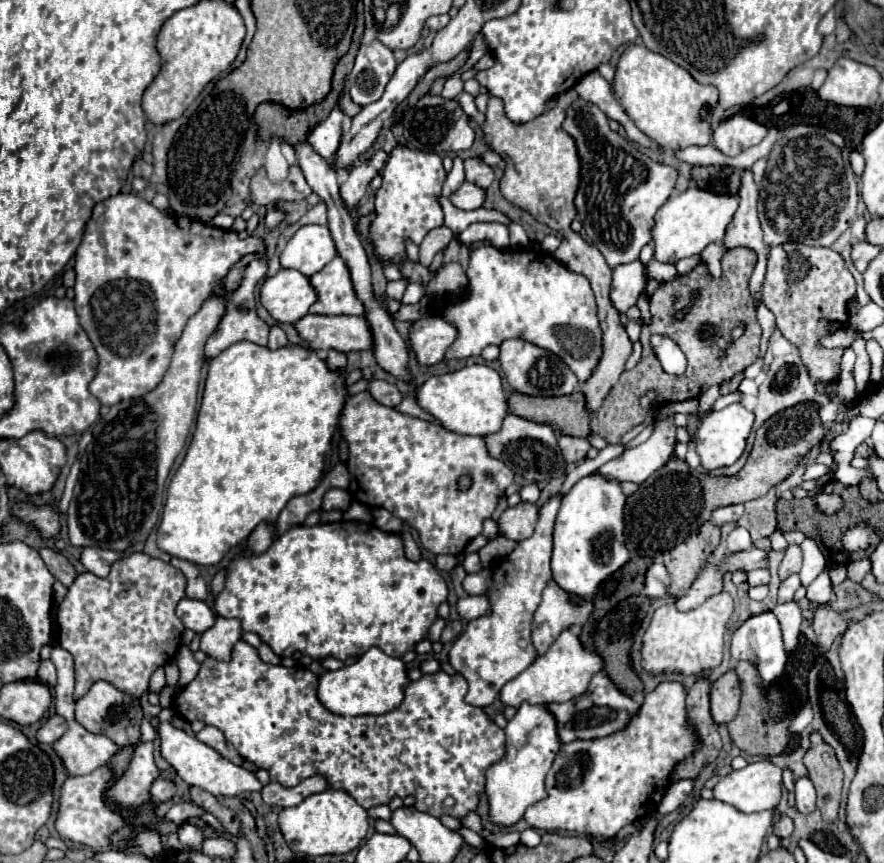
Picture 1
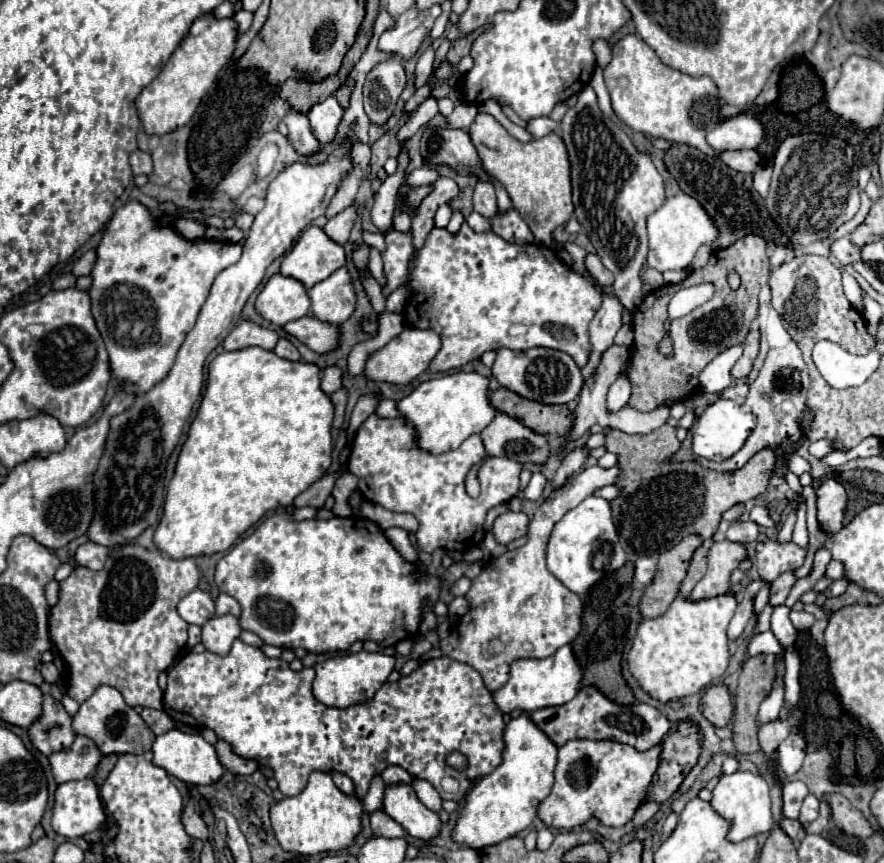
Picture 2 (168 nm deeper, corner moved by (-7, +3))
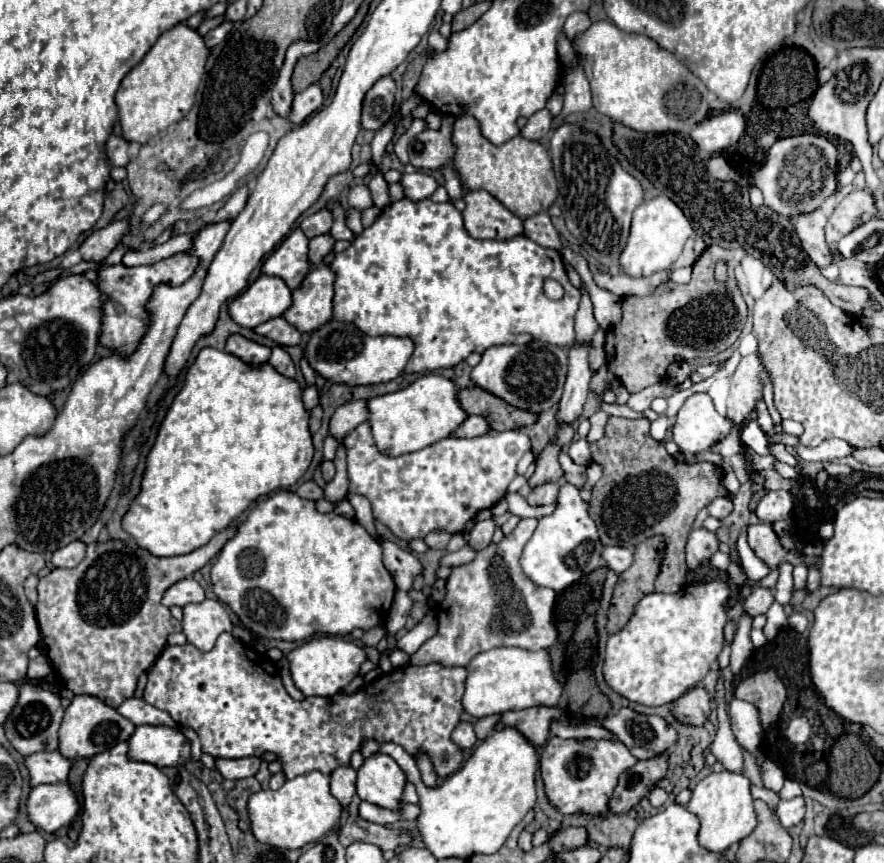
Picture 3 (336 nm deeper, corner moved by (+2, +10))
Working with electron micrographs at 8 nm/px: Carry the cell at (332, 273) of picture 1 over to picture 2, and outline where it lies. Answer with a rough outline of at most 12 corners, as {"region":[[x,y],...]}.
{"region":[[347,267],[309,289],[315,317],[341,325],[355,311]]}

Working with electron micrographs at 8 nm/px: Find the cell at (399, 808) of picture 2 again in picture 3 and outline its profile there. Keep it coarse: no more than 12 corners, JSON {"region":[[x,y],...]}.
{"region":[[372,754],[356,774],[356,794],[402,808],[406,776],[388,754]]}

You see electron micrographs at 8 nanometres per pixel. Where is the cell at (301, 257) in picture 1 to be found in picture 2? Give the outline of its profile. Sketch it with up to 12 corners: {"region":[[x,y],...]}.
{"region":[[309,225],[281,263],[307,289],[345,265],[345,249]]}

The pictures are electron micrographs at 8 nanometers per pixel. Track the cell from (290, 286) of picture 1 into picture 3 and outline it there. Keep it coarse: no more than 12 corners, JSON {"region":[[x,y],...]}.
{"region":[[258,276],[230,306],[230,318],[256,328],[282,316],[290,288]]}

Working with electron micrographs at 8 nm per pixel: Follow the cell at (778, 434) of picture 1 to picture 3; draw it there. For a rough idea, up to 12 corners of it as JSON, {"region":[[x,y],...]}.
{"region":[[610,418],[590,516],[604,546],[664,536],[656,592],[686,582],[696,514],[726,496],[648,420]]}

